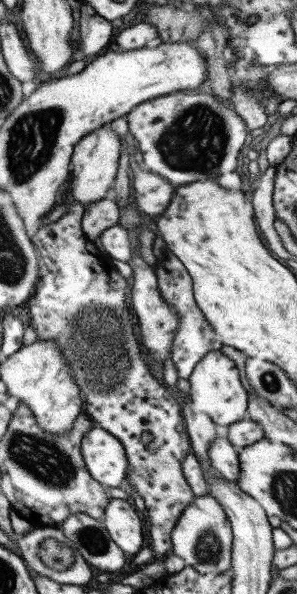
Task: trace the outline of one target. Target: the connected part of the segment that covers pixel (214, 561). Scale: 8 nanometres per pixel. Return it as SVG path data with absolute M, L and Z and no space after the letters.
M211 495L196 497L196 499L185 508L181 513L177 524L174 526L171 534L171 545L173 546L170 553L174 552L177 556L183 558L187 566L194 568L201 574L221 574L228 572L232 568L232 543L233 534L232 526L224 508Z

